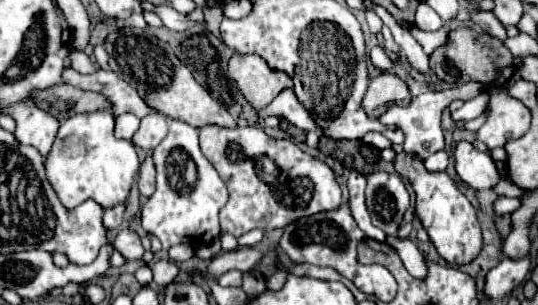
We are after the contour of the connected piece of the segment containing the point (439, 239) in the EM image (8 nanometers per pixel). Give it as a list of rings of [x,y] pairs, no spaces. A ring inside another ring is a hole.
[[[399,152],[395,156],[393,166],[397,174],[411,182],[417,196],[417,216],[429,232],[429,238],[435,244],[437,252],[451,264],[469,264],[479,254],[483,240],[479,222],[475,218],[475,208],[465,198],[465,194],[459,192],[447,172],[429,172],[419,158],[413,158],[405,152]]]

